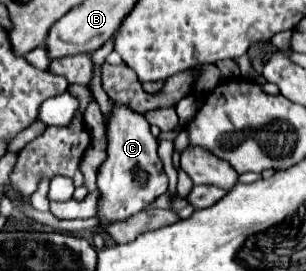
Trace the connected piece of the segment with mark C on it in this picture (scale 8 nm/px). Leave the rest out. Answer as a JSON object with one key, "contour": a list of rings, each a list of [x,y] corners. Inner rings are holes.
{"contour":[[[113,103],[107,115],[107,159],[97,171],[97,189],[101,193],[101,207],[97,207],[95,217],[101,229],[139,213],[167,191],[167,175],[157,155],[157,139],[151,135],[145,115],[129,111],[125,103]],[[121,169],[127,179],[121,179]]]}

